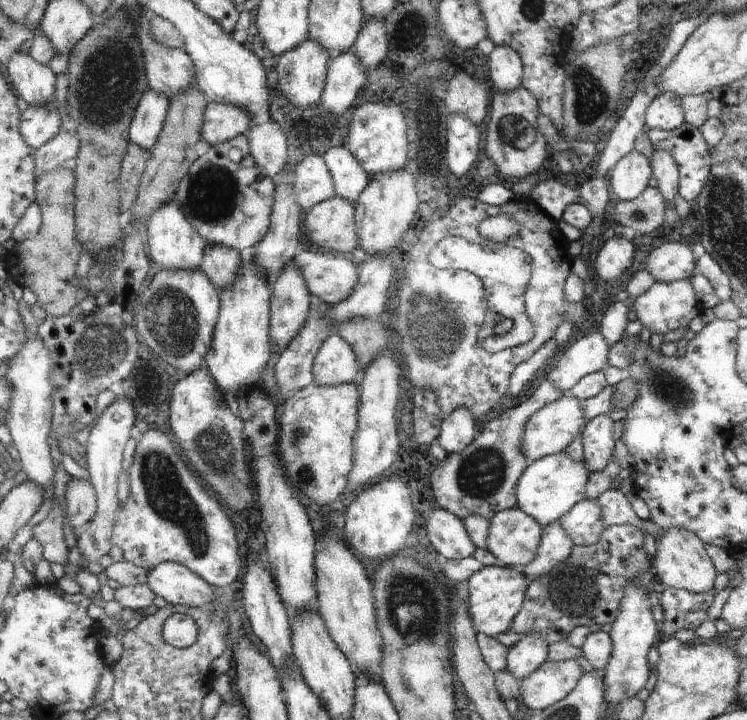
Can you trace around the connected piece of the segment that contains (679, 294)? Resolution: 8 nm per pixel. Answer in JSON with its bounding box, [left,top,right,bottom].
[633,278,701,336]

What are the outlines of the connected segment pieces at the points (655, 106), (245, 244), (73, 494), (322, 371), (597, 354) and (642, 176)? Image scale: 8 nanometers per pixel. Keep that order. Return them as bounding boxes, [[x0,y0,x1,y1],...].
[[645,91,684,132],[176,135,276,255],[65,477,98,528],[313,334,362,386],[547,331,609,390],[610,150,649,201]]

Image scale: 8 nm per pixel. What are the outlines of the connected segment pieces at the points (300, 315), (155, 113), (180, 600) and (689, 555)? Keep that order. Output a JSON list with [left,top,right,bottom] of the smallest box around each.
[[271,262,312,348],[130,88,170,151],[149,562,215,607],[652,528,716,599]]

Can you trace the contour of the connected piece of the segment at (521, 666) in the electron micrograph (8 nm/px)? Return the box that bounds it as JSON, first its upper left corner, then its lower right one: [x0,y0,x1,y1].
[508,632,549,681]

